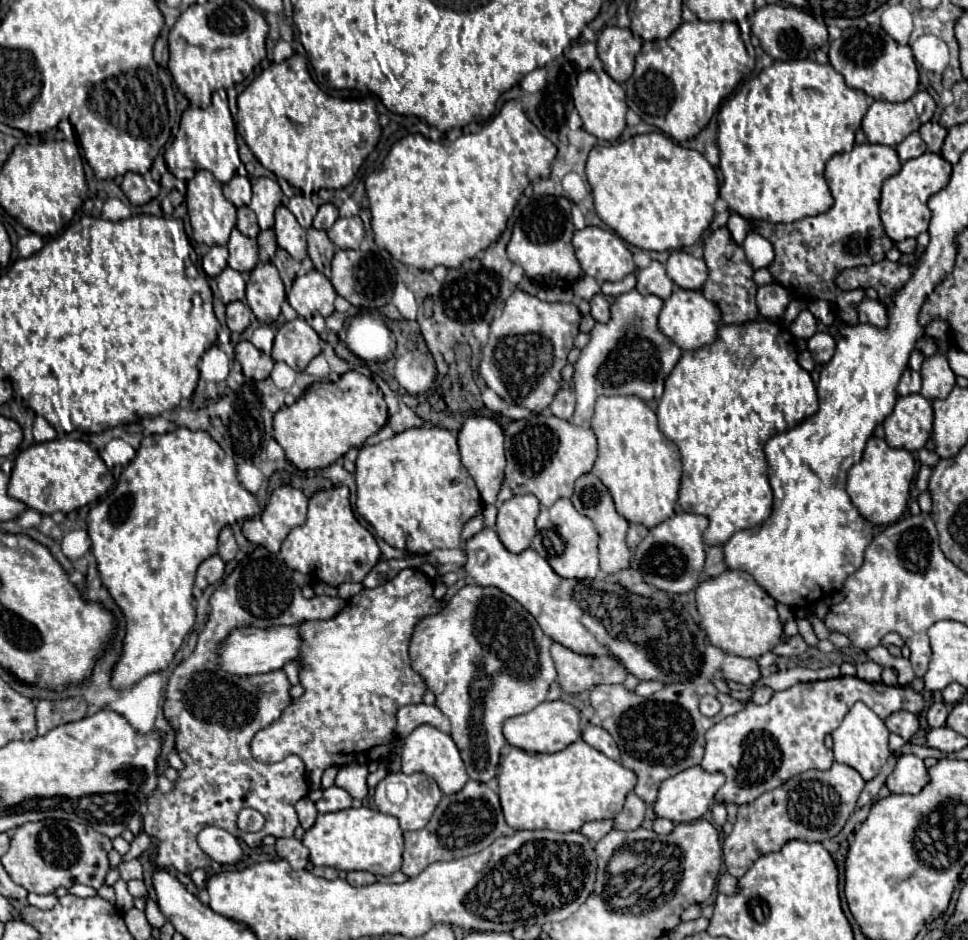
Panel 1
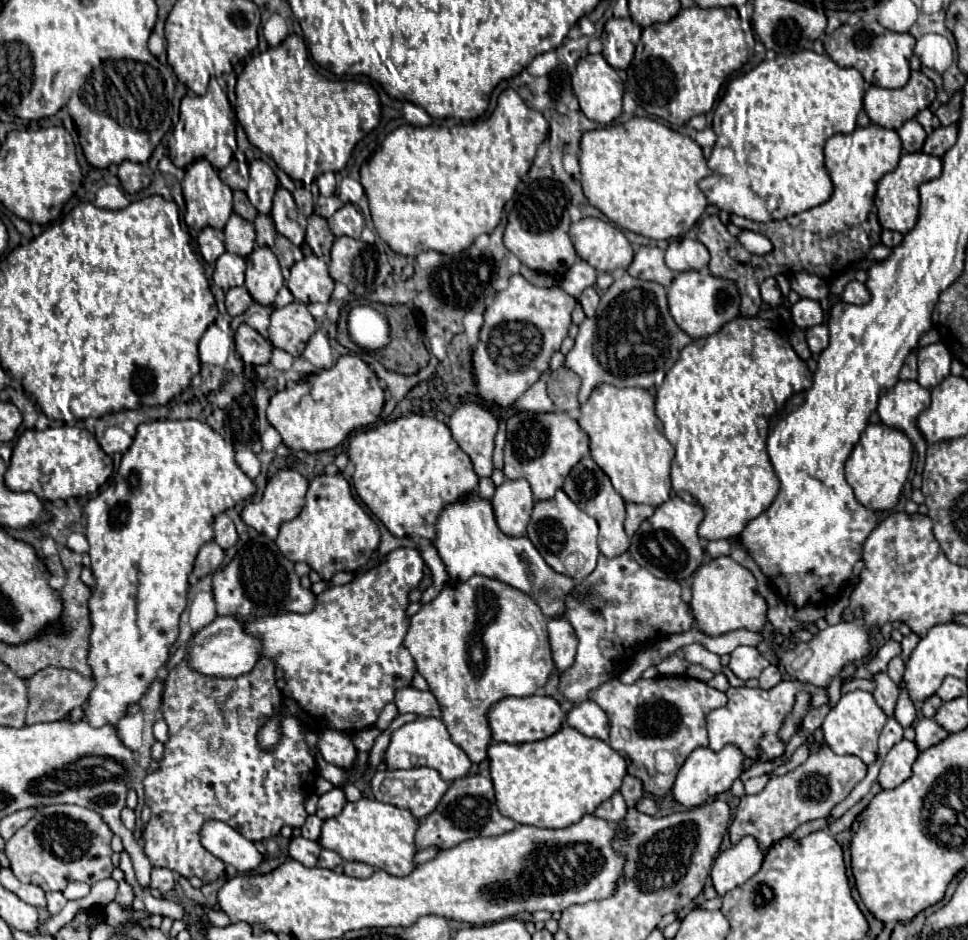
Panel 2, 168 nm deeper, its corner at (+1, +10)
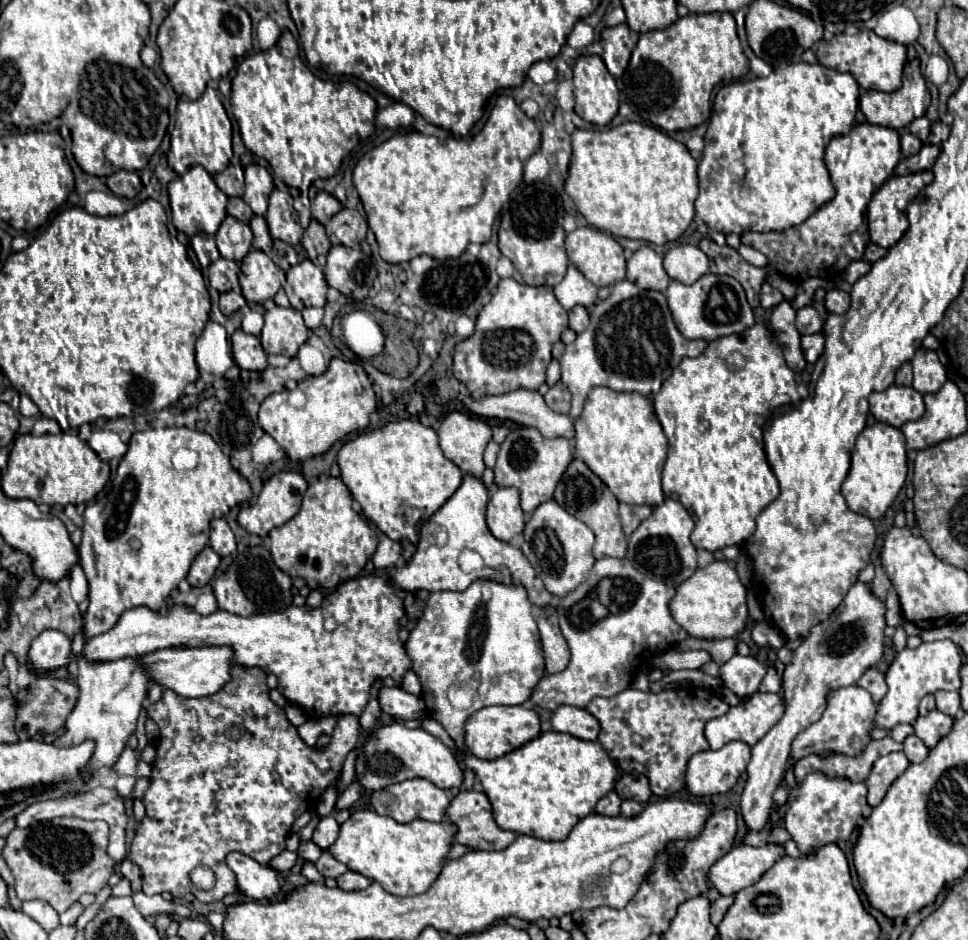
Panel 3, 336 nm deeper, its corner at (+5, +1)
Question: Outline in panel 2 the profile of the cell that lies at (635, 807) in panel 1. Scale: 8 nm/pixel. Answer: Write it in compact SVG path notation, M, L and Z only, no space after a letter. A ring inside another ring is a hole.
M625 776L623 778L623 786L621 786L619 792L623 794L627 806L633 808L643 798L643 784L641 784L641 780L637 780L633 776Z

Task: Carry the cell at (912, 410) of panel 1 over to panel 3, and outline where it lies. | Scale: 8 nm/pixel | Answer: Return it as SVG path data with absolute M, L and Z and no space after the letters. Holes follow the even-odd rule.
M891 385L881 393L871 393L869 405L877 421L889 423L893 427L901 427L907 421L917 421L925 413L923 395L913 387Z

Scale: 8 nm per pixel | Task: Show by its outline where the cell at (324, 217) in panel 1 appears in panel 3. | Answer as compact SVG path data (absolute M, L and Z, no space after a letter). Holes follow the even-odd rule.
M321 191L321 193L317 193L311 209L313 209L313 217L317 221L321 221L321 225L329 225L331 217L341 211L341 203L333 195Z

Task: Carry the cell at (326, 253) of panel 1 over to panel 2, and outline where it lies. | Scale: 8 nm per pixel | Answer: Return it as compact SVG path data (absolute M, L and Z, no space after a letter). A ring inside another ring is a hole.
M309 216L307 220L307 236L305 242L311 246L311 250L315 252L315 256L323 262L329 262L329 250L335 242L335 236L331 234L327 220L321 216Z

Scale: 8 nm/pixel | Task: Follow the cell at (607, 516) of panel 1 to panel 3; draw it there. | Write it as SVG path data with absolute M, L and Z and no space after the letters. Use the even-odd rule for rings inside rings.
M573 459L563 473L557 489L555 489L555 501L565 507L573 517L583 521L593 533L595 533L595 545L593 545L593 557L625 557L627 553L627 537L621 529L619 517L617 517L617 505L619 501L609 491L609 487L581 461Z

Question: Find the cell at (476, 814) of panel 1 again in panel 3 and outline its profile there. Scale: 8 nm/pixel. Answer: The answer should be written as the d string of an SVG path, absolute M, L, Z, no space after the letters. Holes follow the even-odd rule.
M461 791L451 801L447 817L459 829L455 843L463 843L471 849L501 851L517 837L517 833L497 827L491 815L491 803L483 791Z

